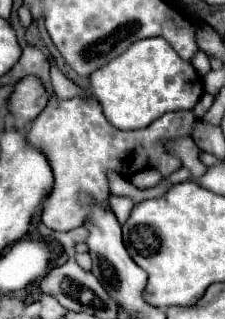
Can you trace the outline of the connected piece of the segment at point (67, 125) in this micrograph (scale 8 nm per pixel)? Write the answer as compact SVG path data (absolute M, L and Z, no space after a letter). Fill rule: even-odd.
M50 85L46 87L46 91L50 93L48 105L32 121L32 127L26 131L26 143L30 143L42 155L46 155L54 173L54 187L50 189L50 193L42 203L42 223L48 229L66 233L80 227L86 217L86 211L78 205L76 195L80 191L86 191L94 197L96 203L106 201L106 197L110 195L106 179L108 169L128 179L134 173L150 167L152 163L156 163L156 169L164 177L182 167L176 157L164 153L164 149L160 147L160 139L188 137L190 127L196 121L192 111L166 113L144 129L120 131L106 121L100 105L94 99L80 99L80 97L60 99L58 95L54 95Z

